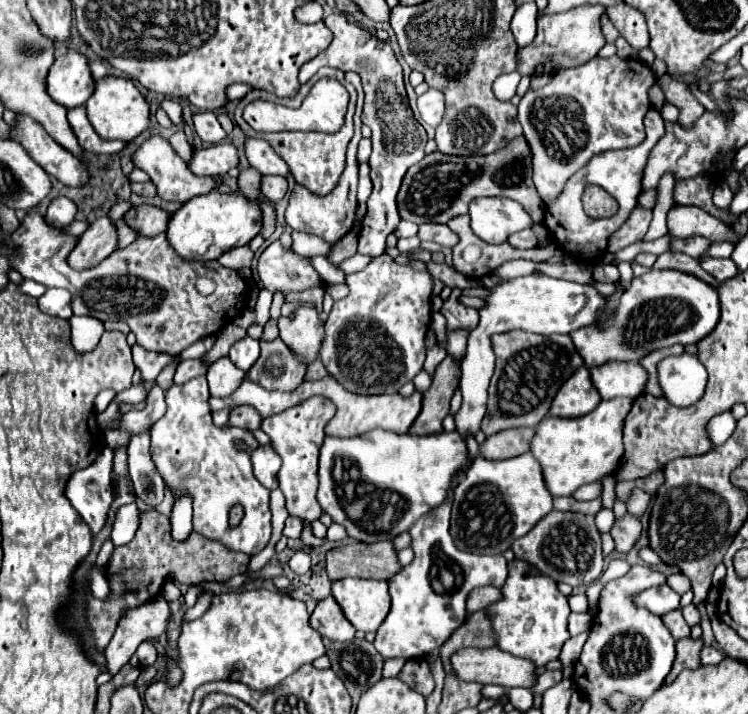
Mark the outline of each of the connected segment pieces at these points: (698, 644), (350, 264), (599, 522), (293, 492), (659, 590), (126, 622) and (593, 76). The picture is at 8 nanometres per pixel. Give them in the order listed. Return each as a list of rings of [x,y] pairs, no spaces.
[[[683,638],[677,642],[677,658],[675,658],[675,664],[673,664],[673,670],[669,672],[669,676],[665,678],[665,684],[669,684],[671,680],[675,680],[679,676],[681,670],[689,668],[689,670],[695,670],[701,666],[701,658],[699,658],[699,652],[703,648],[703,640],[693,640],[693,638]]]
[[[359,253],[355,254],[351,258],[343,261],[341,264],[338,264],[346,274],[355,273],[364,269],[369,262],[373,259],[371,256],[361,255]]]
[[[604,506],[595,516],[595,525],[601,534],[603,532],[609,532],[613,528],[614,522],[615,515],[613,510],[607,509]]]
[[[313,396],[281,414],[269,416],[263,420],[261,430],[271,438],[271,446],[283,458],[283,466],[279,470],[279,486],[287,500],[287,510],[291,516],[299,516],[303,520],[319,520],[321,506],[315,498],[317,494],[317,456],[325,438],[325,426],[335,416],[335,404],[323,396]]]
[[[663,584],[663,586],[649,588],[649,590],[633,596],[633,604],[639,608],[647,608],[653,614],[663,616],[663,614],[679,608],[679,594],[675,590],[671,590],[667,584]]]
[[[161,594],[145,602],[143,608],[127,608],[111,642],[105,648],[107,672],[117,674],[119,668],[129,662],[141,642],[157,638],[167,630],[169,620],[171,608]]]
[[[595,56],[593,60],[571,68],[571,70],[561,70],[553,76],[553,80],[539,88],[539,90],[529,90],[521,104],[519,104],[519,122],[523,126],[523,134],[529,140],[529,146],[533,148],[533,182],[537,186],[537,192],[545,204],[557,200],[561,194],[565,182],[589,156],[613,148],[631,148],[641,144],[645,138],[643,130],[643,116],[649,110],[649,88],[657,82],[655,74],[647,64],[641,60],[633,58],[599,58]]]

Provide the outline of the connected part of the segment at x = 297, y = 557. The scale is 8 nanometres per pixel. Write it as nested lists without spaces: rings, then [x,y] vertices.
[[[299,550],[299,552],[295,552],[295,554],[291,556],[289,566],[291,566],[291,570],[293,570],[295,574],[305,574],[305,572],[311,568],[311,556],[309,556],[307,552]]]

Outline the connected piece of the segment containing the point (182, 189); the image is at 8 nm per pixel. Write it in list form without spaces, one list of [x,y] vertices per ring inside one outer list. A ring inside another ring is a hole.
[[[151,136],[149,140],[145,140],[135,154],[131,156],[131,162],[135,168],[141,168],[143,172],[149,174],[149,178],[157,184],[157,194],[163,200],[177,200],[177,202],[187,202],[199,194],[207,194],[209,190],[215,190],[215,180],[213,178],[201,178],[195,176],[187,164],[177,156],[177,152],[171,148],[171,144],[161,138],[161,136]]]

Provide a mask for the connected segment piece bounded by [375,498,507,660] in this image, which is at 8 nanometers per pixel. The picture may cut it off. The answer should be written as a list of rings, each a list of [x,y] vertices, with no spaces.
[[[451,500],[449,504],[441,504],[441,508],[435,508],[429,516],[423,516],[417,520],[417,524],[409,530],[413,538],[413,550],[415,560],[405,566],[397,576],[389,580],[389,594],[391,594],[391,612],[377,630],[375,648],[381,652],[381,656],[387,658],[421,658],[427,656],[431,650],[439,648],[463,622],[465,622],[465,600],[469,592],[477,586],[497,586],[501,588],[507,580],[507,560],[503,556],[479,556],[463,552],[455,546],[451,534],[449,534],[449,512],[451,512]]]

